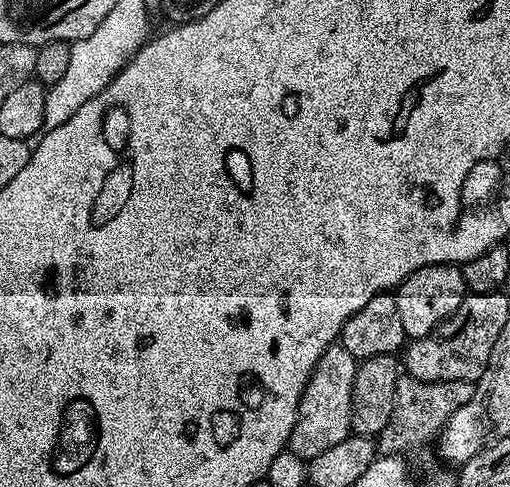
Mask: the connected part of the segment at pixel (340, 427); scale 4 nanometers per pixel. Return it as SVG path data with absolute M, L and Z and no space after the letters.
M340 343L333 344L321 355L299 404L297 423L291 432L289 450L304 462L312 461L321 451L337 447L352 436L353 379L357 360Z

